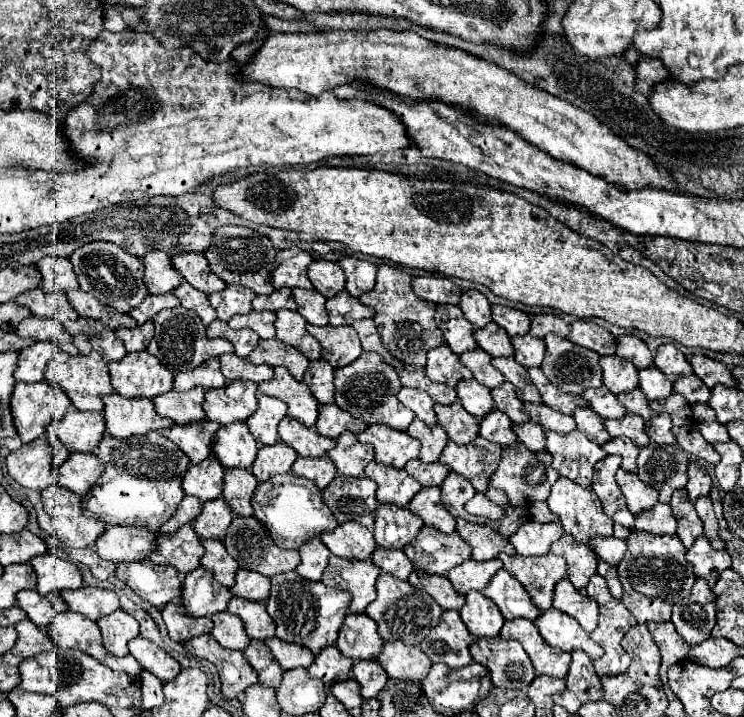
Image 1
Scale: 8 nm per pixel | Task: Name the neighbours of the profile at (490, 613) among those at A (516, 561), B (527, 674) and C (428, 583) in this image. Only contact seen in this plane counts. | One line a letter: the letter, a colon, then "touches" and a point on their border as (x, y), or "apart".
A: apart
B: touches (488, 637)
C: touches (464, 603)

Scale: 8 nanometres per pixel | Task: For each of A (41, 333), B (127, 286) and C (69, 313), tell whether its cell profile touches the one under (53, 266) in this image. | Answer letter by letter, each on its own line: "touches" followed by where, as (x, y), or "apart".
A: apart
B: touches (72, 266)
C: touches (51, 291)

